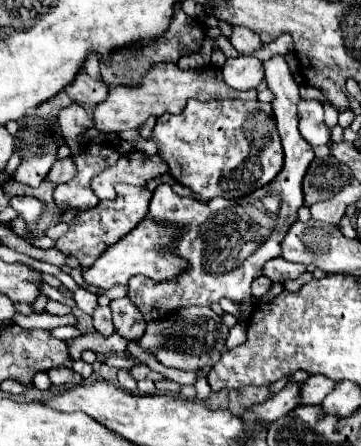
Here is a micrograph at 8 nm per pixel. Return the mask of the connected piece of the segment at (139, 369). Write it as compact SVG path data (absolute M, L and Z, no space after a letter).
M135 364L131 370L129 370L129 374L131 374L131 378L135 378L135 380L143 380L143 378L151 378L151 380L161 380L163 376L161 374L157 374L157 372L153 372L149 366L145 366L145 364Z

